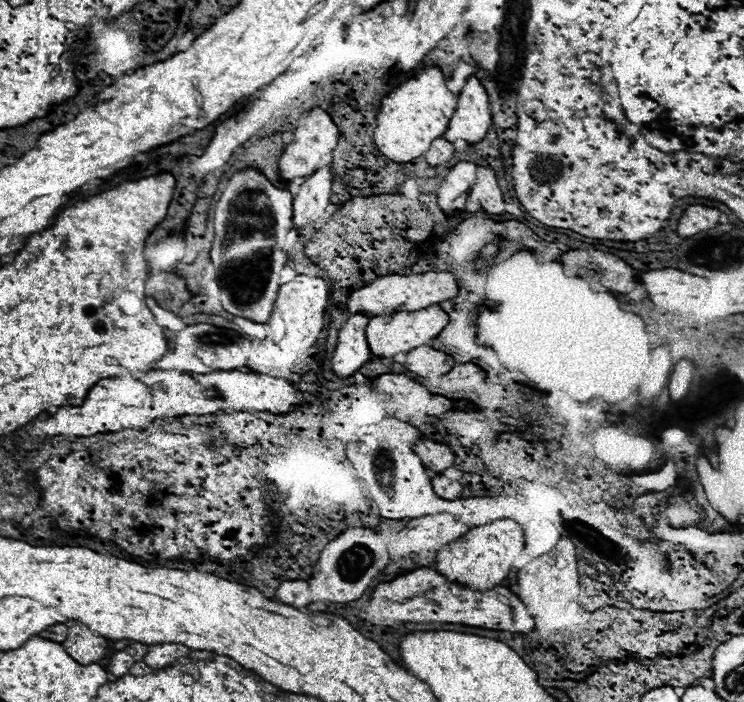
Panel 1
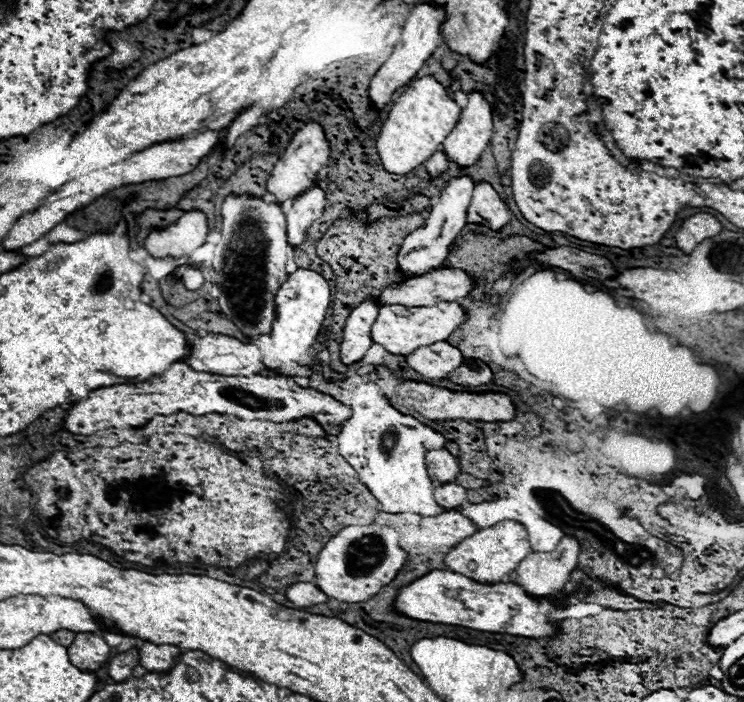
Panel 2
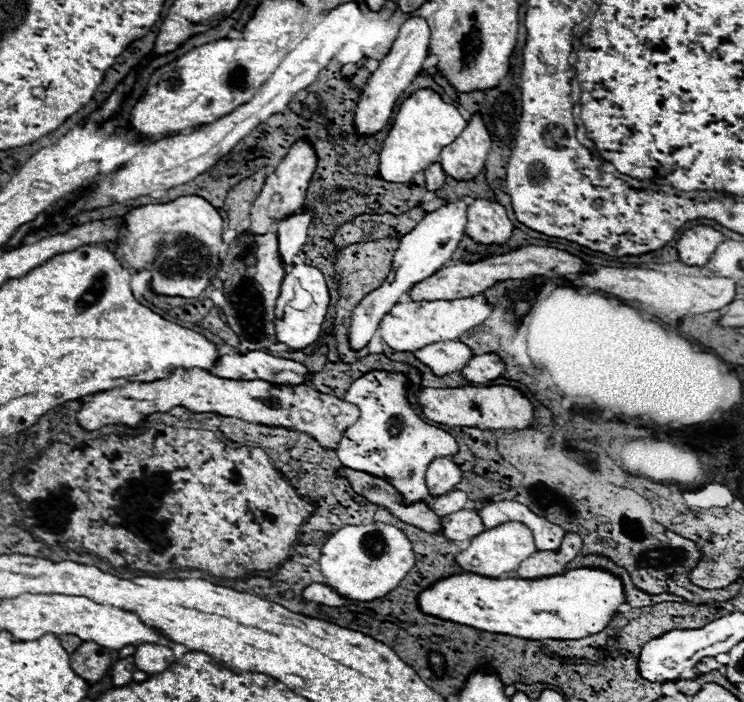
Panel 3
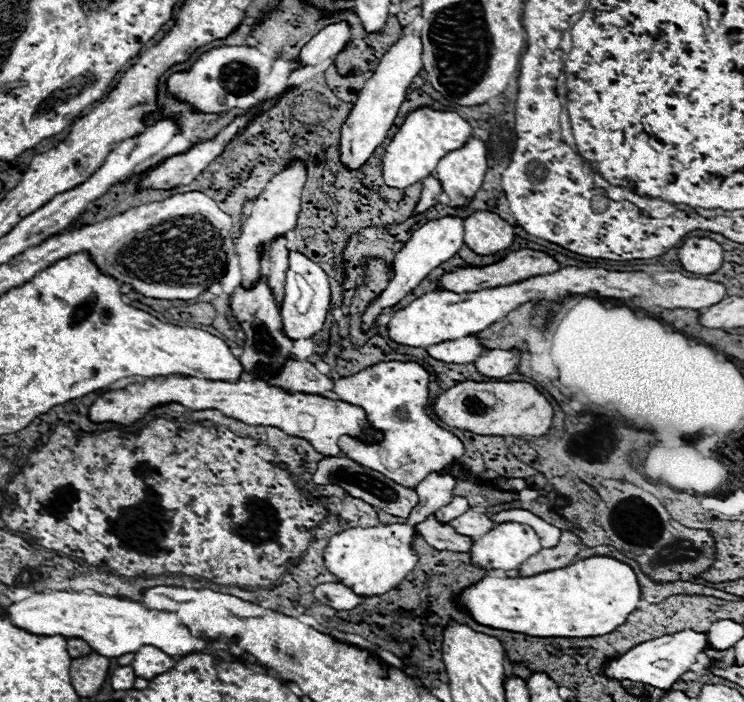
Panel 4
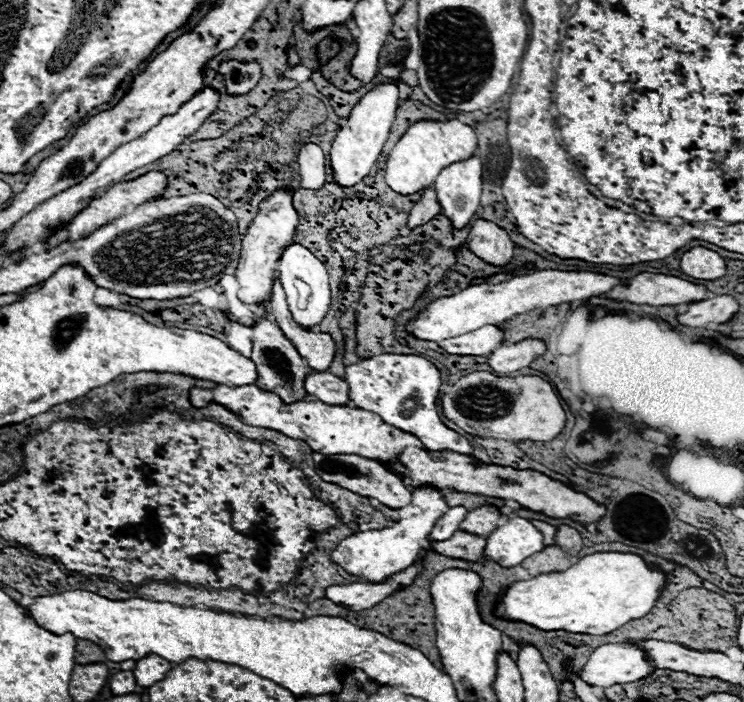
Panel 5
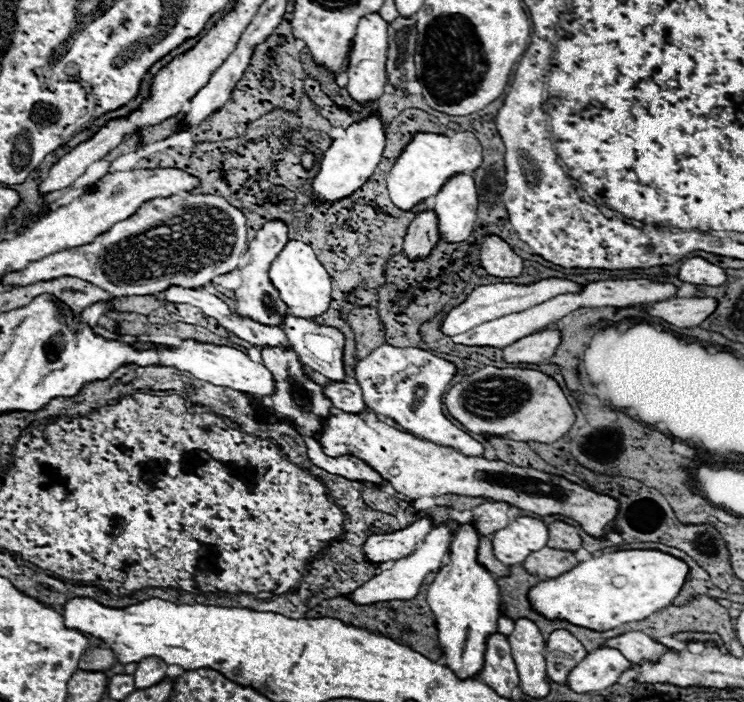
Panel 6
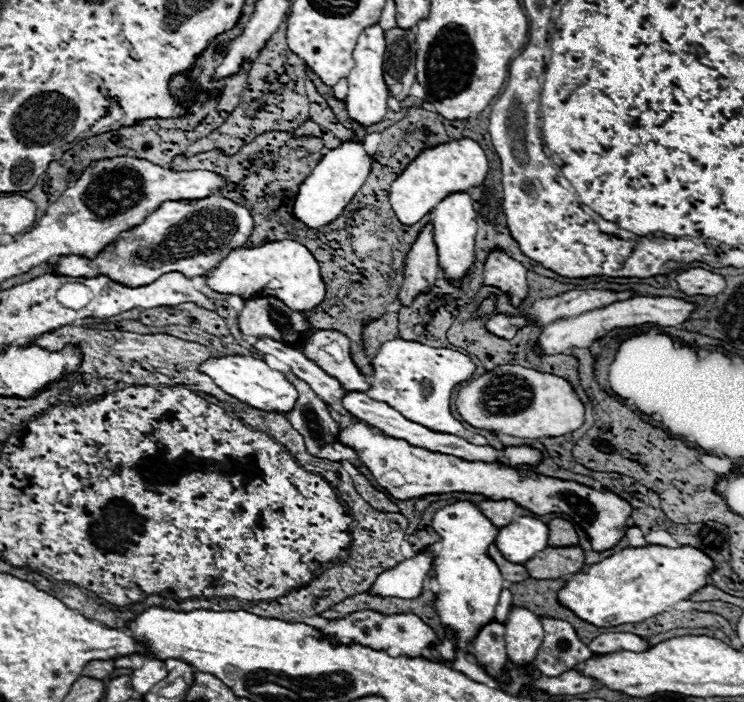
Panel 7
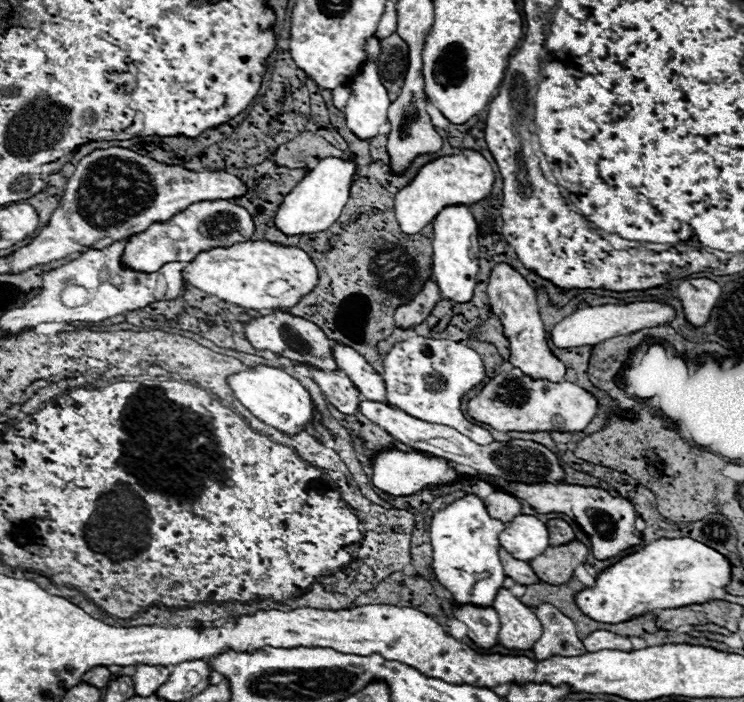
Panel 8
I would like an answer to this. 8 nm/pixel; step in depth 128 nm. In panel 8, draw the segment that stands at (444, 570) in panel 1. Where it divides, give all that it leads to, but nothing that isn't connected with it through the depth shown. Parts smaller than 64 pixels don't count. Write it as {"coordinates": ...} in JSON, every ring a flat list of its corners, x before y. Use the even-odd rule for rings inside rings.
{"coordinates":[[520,514,498,536,500,546,508,550,514,558,530,562,548,548,546,524,534,516]]}

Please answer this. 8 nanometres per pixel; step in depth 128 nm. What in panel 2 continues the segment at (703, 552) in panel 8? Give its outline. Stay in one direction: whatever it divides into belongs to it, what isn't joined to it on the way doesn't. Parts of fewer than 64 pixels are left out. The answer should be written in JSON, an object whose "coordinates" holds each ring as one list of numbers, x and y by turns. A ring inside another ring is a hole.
{"coordinates":[[432,570,426,576,400,588,394,600,394,610,414,620,454,624,484,632,504,632,526,638,542,638,556,632,556,628,546,620,546,616,552,614,552,602,548,598,530,598,514,582,478,584,472,578,448,570]]}

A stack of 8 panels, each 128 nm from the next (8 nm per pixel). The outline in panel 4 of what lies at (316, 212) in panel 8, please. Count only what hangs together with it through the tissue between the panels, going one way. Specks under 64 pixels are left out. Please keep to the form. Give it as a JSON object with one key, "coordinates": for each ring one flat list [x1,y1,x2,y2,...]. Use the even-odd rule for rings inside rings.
{"coordinates":[[404,34,400,40,396,40,384,58,380,60,378,68,374,70,372,78,364,84,364,88,358,94,356,104,352,106,346,122,342,124,342,136,340,136,340,160,350,170,360,168,366,164,366,160,372,156,372,152,384,142,388,130,392,128,392,122,398,114,398,108,404,102,406,90,416,74,422,70,422,38,418,34]]}

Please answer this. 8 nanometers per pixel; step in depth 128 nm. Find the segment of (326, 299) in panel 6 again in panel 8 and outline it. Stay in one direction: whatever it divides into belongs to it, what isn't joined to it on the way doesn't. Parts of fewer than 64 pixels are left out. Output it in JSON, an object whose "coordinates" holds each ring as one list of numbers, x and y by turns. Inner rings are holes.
{"coordinates":[[238,242,228,248,212,248,208,252,202,252,196,256,194,262,188,262,184,268,184,278,196,286,198,290,218,296,224,302,230,302,234,306,242,306,248,310,276,310,276,308,292,308,296,302,300,302,302,296,310,294,314,286,318,284,318,268,312,262,312,258,296,248,296,246,282,246,276,242]]}

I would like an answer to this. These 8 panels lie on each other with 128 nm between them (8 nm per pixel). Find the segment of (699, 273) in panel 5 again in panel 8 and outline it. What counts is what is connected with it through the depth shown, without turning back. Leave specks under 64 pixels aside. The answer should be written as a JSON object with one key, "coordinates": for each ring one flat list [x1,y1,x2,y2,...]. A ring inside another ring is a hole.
{"coordinates":[[686,278,678,286,678,298,682,300,686,320,694,326,708,322,712,308,716,306,722,288,710,278]]}

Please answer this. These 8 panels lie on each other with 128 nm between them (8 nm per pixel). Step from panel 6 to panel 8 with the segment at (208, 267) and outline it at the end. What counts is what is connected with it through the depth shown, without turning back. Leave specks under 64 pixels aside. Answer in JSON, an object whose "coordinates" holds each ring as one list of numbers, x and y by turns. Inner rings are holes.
{"coordinates":[[196,202,182,212,176,212,170,220,154,222,144,232,130,236,122,254,122,264,132,270,154,272,168,262,192,262,204,250,248,242,252,234,254,220,242,206,234,202]]}

